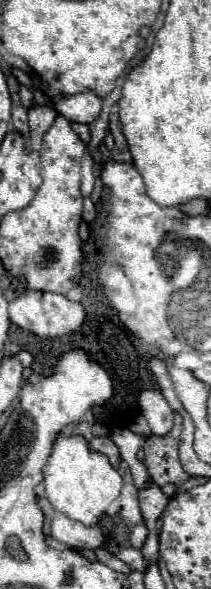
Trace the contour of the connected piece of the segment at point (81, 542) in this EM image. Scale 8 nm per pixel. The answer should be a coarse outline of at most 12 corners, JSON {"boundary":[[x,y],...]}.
{"boundary":[[57,514],[51,536],[73,548],[95,550],[105,542],[99,526]]}

